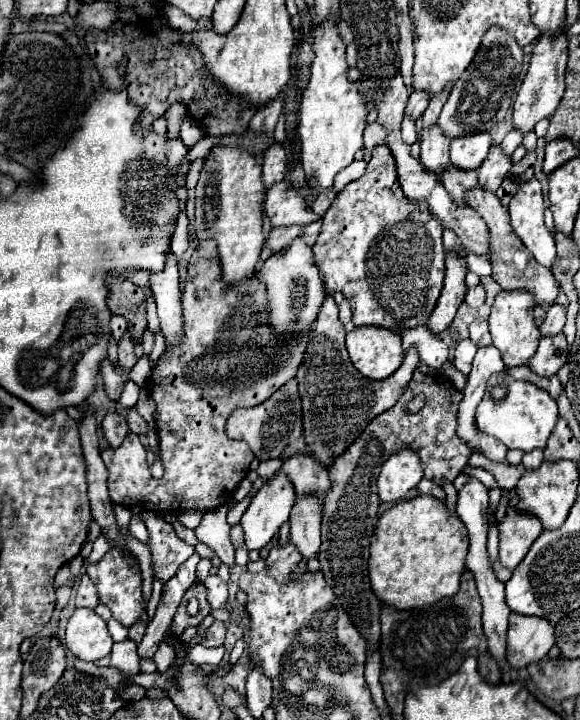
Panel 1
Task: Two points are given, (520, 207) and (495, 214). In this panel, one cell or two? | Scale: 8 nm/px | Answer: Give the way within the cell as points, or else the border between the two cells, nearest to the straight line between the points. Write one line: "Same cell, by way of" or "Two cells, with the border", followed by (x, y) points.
Two cells, with the border (507, 209), (511, 225), (519, 236), (520, 242), (523, 242), (523, 245), (531, 252), (536, 262), (551, 268)

